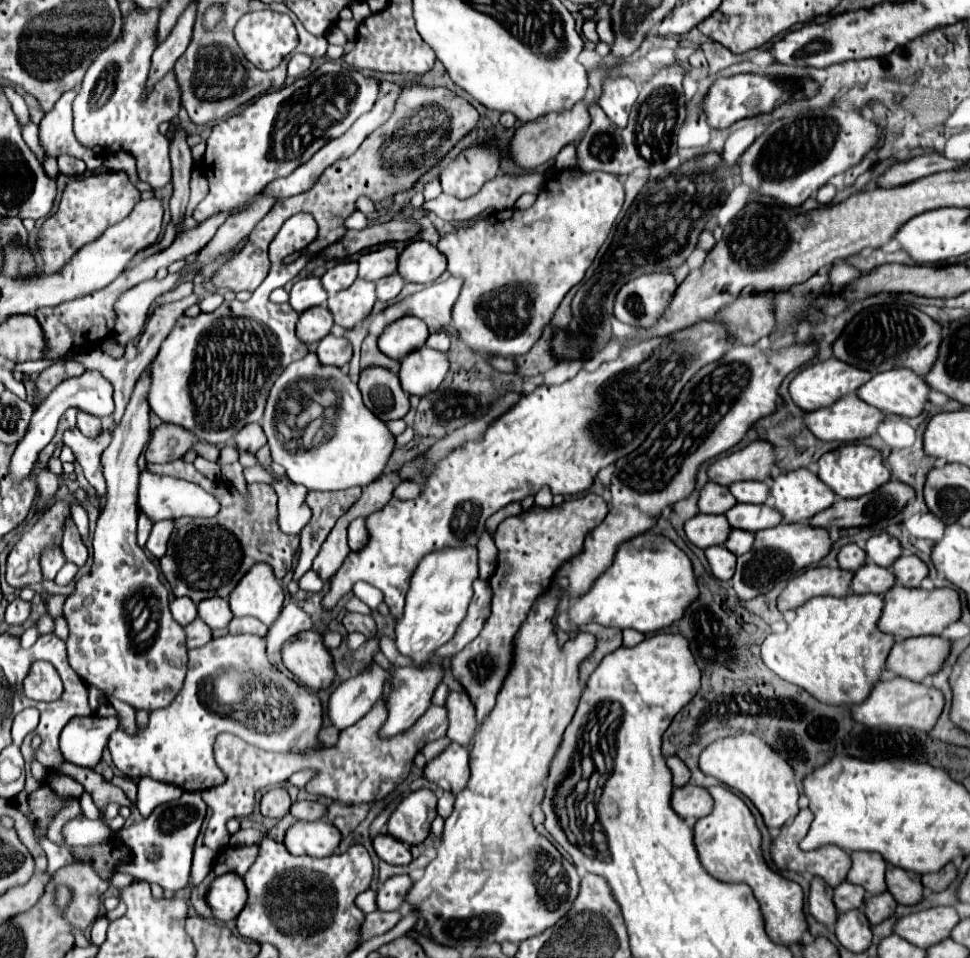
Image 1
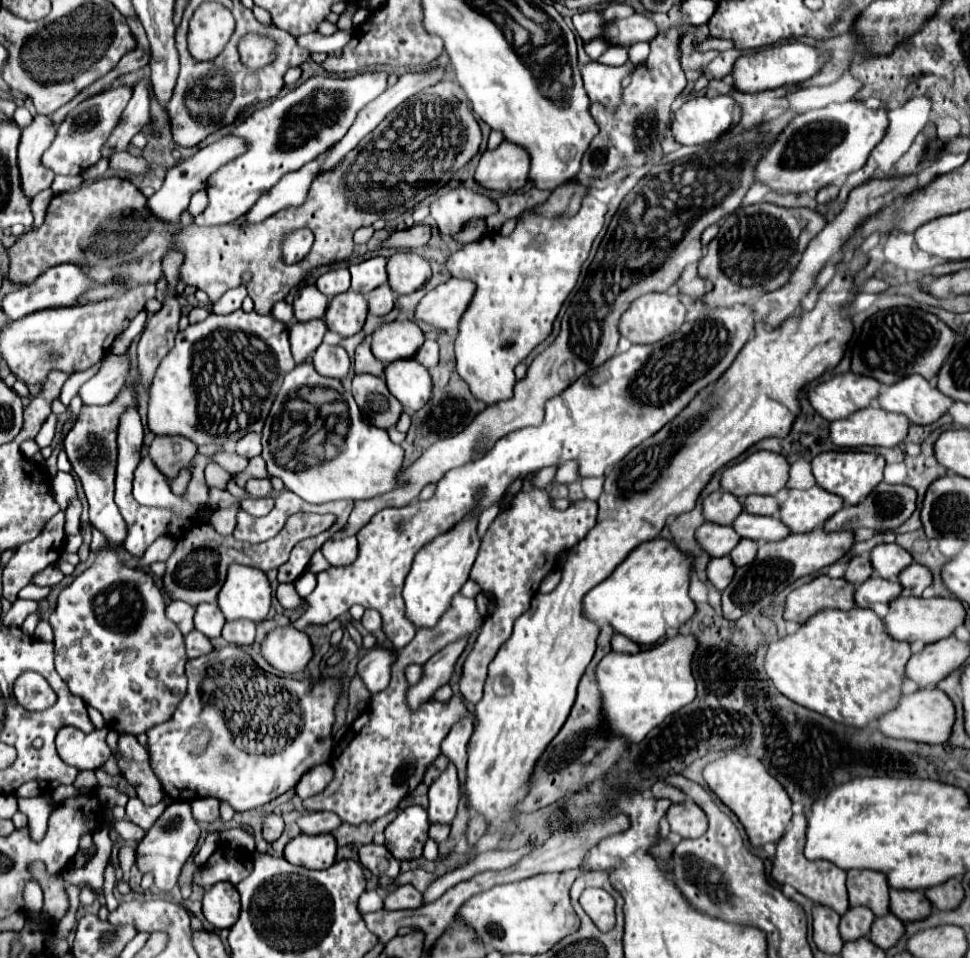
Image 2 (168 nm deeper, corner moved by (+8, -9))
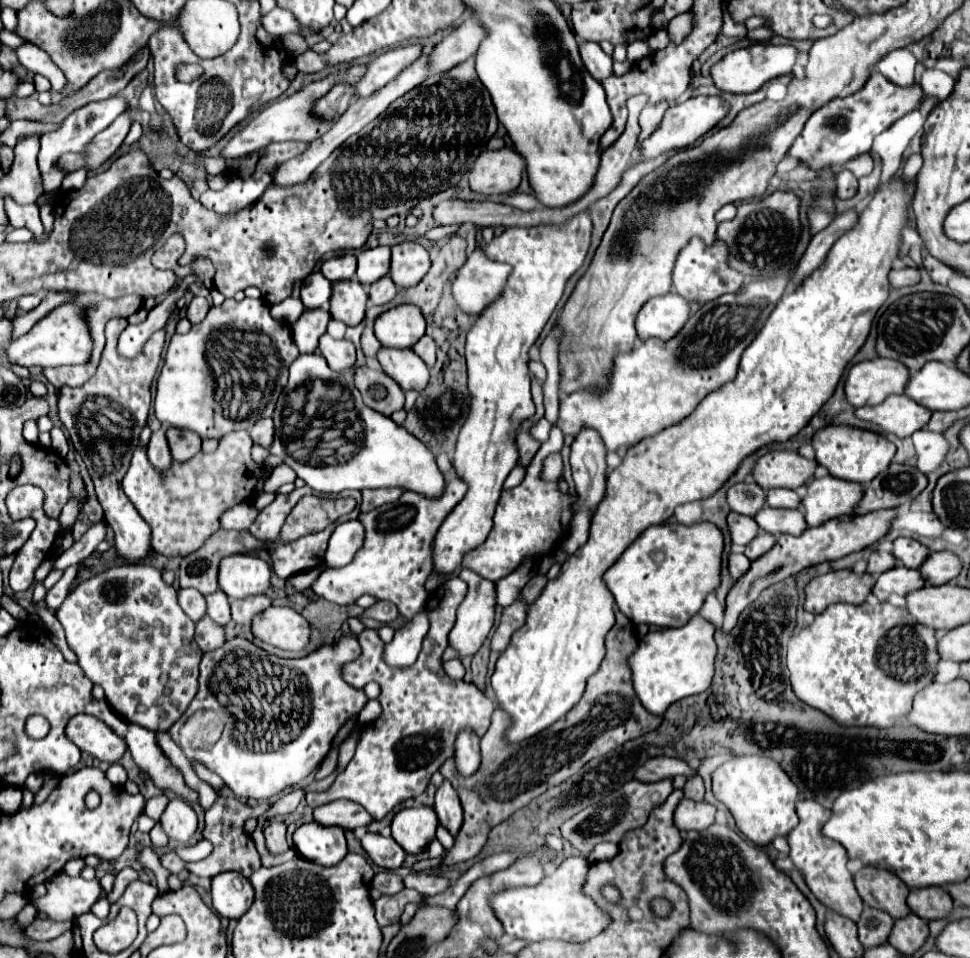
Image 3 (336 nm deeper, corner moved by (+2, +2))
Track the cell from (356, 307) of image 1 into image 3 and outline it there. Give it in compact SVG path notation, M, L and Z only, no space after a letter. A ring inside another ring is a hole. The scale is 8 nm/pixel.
M358 279L338 281L332 287L330 313L334 319L344 321L346 325L358 325L366 315L368 291Z

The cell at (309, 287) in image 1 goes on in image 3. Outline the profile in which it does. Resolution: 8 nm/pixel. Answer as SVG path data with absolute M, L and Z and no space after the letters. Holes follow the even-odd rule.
M310 273L302 283L302 303L306 309L326 307L332 295L332 283L320 273Z

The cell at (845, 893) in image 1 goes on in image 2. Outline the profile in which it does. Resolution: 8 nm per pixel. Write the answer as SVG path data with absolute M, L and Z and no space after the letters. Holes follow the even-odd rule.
M850 908L840 922L840 934L844 942L854 942L858 938L866 938L870 934L870 924L874 922L874 914L868 908Z

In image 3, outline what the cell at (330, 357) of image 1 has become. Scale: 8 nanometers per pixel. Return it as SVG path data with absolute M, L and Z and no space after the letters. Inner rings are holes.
M328 333L320 337L320 353L326 357L328 365L334 371L344 371L356 363L356 347L352 341L334 339Z

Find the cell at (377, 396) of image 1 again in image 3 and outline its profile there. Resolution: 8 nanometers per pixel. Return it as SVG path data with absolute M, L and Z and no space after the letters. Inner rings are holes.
M366 365L358 367L354 383L370 409L376 409L390 417L394 411L400 411L404 407L404 391L390 375L380 369L370 369Z

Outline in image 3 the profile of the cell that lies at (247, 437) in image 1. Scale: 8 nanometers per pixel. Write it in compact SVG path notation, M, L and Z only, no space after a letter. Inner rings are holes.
M260 419L256 421L256 425L250 429L250 437L254 443L262 445L262 447L270 447L272 445L272 437L274 437L274 427L272 427L272 419Z

